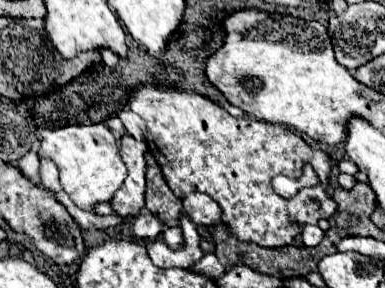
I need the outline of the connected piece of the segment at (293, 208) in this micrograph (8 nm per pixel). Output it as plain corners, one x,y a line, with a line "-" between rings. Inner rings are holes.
153,86
137,88
133,100
129,102
131,110
139,114
147,124
147,146
161,172
175,192
177,198
185,198
191,192
205,192
221,206
221,222
229,228
233,236
245,242
255,242
265,248
281,248
289,246
293,238
303,230
305,224
317,224
319,218
329,218
337,204
329,196
329,174
331,174
331,154
323,152
317,146
307,144
301,136
291,132
285,126
269,124
251,116
233,118
219,104
209,98
193,92
193,90
161,90
-
303,164
311,164
321,184
317,188
303,188
293,198
281,198
273,192
271,178
277,174
285,174
289,178
299,178

